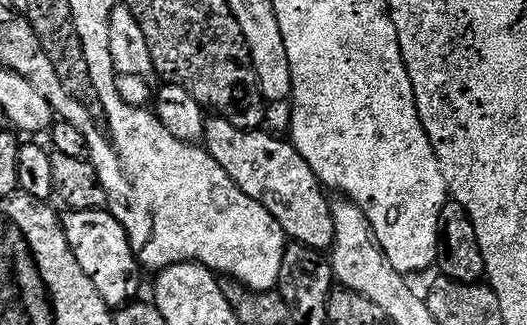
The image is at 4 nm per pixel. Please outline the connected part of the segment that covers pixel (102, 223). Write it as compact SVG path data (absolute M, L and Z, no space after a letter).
M104 209L72 211L63 218L64 234L78 259L78 267L94 283L98 295L109 307L124 307L137 300L140 289L142 266L136 259L136 253L128 242L128 233Z

